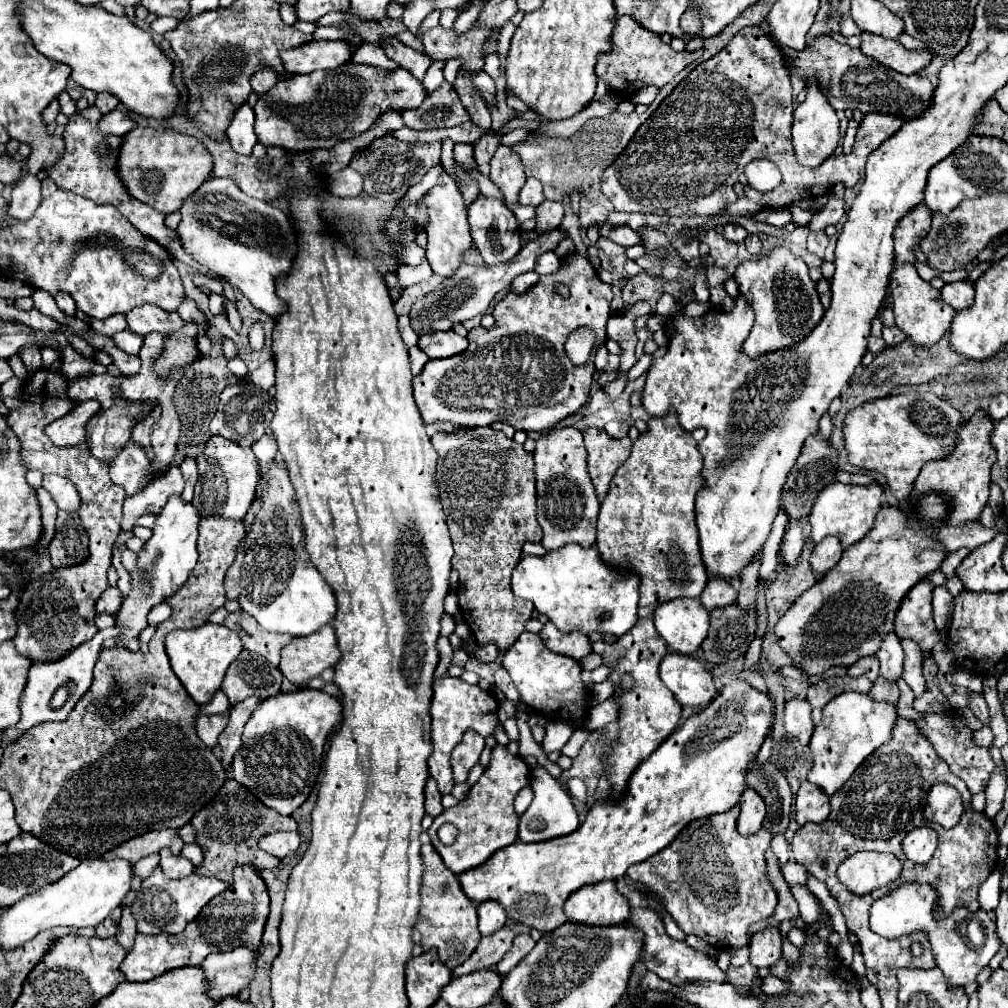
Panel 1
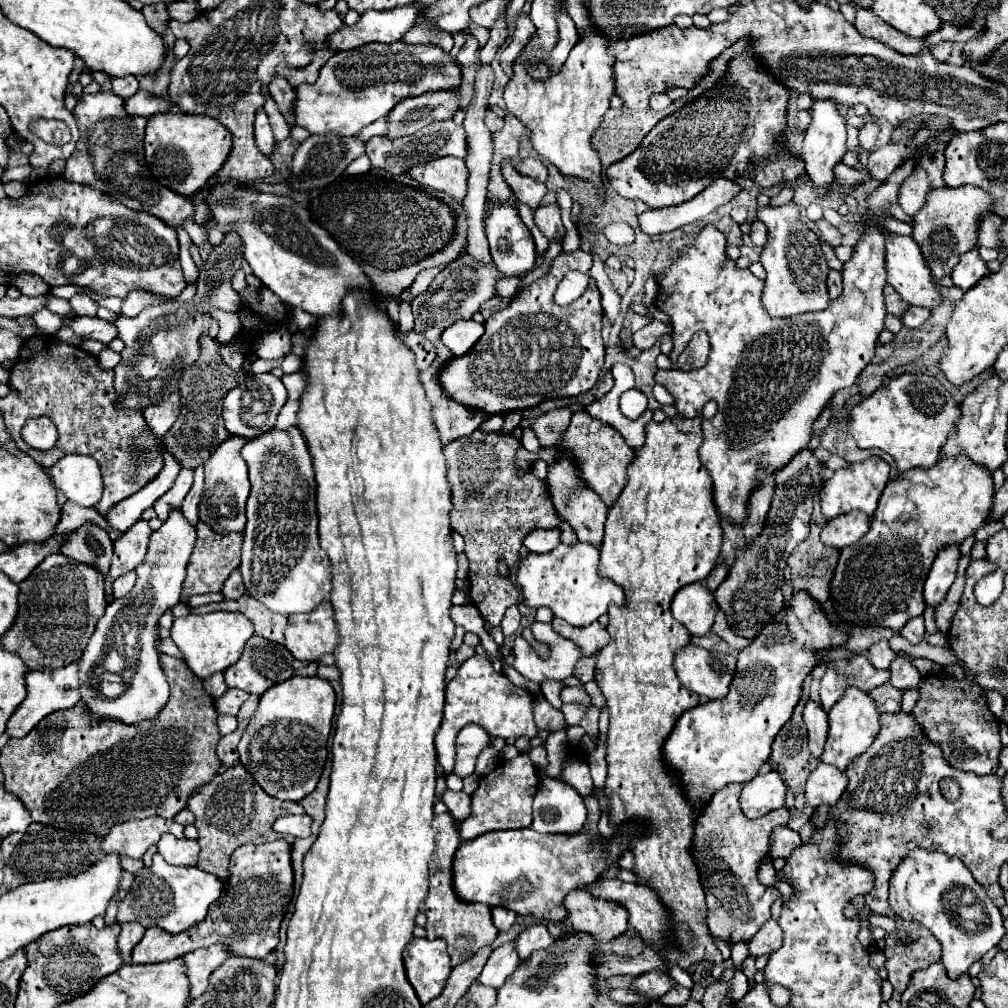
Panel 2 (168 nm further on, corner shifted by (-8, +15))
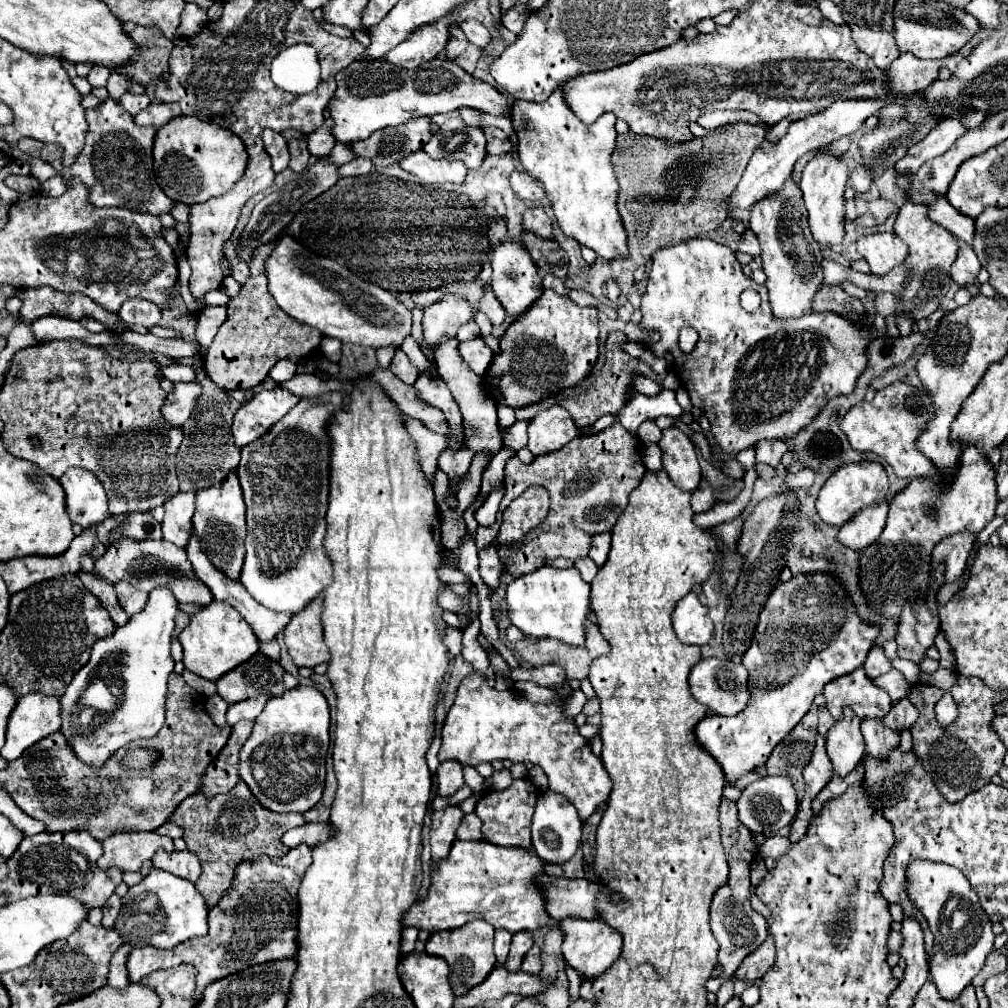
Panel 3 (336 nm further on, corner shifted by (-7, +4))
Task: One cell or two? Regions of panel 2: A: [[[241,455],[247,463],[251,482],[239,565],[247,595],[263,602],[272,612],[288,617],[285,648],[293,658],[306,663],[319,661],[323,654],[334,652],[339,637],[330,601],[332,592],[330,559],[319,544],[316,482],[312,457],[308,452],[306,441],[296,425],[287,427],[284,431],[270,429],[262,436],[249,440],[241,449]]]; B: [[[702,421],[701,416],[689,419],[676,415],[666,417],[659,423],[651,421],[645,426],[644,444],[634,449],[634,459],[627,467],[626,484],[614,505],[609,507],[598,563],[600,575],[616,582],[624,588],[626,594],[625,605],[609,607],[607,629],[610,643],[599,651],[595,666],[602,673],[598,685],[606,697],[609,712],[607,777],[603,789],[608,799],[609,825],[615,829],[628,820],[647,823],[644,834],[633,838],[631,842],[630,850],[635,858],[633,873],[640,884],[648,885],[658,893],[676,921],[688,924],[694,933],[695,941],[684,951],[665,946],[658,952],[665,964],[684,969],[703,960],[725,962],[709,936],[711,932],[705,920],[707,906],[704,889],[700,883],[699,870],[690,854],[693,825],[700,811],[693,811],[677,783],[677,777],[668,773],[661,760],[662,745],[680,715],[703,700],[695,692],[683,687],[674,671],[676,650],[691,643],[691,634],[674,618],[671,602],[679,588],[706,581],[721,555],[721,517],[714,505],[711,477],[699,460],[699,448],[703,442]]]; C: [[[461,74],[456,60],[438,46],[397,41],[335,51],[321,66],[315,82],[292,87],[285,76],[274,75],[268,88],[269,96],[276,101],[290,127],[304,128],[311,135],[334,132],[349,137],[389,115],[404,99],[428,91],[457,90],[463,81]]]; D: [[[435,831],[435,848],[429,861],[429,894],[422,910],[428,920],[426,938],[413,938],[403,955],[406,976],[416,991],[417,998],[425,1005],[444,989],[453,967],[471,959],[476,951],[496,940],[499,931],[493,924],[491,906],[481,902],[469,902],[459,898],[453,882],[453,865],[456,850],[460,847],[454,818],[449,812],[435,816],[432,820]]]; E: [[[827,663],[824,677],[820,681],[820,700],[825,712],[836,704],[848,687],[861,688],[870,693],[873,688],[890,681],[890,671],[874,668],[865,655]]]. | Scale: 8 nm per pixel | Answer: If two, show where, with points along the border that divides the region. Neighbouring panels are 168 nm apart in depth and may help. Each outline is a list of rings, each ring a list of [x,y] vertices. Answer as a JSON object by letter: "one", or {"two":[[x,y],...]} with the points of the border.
{"A":{"two":[[329,599],[326,598],[314,610],[307,613],[293,614],[288,617]]},"B":"one","C":{"two":[[295,87],[295,97],[290,111],[295,126]]},"D":{"two":[[426,938],[440,937],[444,941],[447,954],[453,966]]},"E":"one"}

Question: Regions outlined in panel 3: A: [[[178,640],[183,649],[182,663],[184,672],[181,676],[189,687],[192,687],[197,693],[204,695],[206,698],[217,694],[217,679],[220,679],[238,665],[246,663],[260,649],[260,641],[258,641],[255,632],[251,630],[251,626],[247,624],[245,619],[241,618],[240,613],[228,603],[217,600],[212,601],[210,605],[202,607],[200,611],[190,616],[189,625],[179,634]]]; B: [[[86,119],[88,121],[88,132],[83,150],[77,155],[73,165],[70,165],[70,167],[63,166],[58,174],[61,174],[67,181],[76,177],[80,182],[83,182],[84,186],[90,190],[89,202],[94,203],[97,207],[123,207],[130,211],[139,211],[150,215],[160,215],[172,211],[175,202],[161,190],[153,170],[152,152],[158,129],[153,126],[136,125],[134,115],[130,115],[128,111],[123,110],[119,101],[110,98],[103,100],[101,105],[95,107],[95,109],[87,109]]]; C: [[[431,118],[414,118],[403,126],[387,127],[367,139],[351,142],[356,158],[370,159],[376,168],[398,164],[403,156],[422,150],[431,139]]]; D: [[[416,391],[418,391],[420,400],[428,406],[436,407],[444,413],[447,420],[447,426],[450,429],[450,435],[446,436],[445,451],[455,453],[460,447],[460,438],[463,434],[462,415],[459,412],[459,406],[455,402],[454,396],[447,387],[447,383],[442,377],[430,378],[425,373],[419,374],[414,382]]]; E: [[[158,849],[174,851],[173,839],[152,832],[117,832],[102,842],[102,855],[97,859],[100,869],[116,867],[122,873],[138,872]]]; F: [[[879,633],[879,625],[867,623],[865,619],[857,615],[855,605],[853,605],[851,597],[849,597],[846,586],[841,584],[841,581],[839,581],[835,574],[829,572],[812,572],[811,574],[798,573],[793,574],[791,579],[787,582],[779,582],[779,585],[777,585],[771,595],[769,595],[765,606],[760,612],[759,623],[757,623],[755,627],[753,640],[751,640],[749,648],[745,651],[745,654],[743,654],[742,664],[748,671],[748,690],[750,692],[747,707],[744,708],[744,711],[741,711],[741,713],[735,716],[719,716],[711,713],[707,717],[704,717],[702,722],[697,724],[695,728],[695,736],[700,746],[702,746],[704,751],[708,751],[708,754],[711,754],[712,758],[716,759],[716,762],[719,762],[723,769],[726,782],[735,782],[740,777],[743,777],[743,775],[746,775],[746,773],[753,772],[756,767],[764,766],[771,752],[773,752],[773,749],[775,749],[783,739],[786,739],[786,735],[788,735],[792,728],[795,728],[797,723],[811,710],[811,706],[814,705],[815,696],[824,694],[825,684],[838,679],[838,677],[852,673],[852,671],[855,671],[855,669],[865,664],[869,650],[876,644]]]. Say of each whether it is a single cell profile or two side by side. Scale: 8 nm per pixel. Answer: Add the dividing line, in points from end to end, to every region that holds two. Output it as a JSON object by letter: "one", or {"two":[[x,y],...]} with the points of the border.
{"A":{"two":[[184,669],[186,668],[203,678],[215,682]]},"B":"one","C":"one","D":"one","E":"one","F":"one"}

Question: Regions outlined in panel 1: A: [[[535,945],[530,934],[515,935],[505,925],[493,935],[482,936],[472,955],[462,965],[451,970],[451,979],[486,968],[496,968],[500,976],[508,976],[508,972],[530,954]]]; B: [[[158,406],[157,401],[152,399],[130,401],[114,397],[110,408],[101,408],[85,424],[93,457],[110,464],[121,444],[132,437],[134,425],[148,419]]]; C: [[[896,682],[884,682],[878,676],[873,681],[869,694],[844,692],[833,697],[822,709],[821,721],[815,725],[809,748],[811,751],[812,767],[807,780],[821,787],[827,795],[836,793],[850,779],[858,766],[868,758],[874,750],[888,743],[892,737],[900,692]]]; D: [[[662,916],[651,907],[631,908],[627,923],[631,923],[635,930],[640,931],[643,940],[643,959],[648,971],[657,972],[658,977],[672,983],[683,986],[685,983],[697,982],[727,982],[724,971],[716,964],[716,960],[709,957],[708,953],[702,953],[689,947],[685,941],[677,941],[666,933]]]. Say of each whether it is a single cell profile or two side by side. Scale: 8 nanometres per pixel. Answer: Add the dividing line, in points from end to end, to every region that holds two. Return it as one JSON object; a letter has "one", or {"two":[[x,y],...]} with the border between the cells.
{"A":{"two":[[516,935],[512,940],[511,946],[495,967]]},"B":"one","C":{"two":[[869,693],[876,701],[884,701],[896,706]]},"D":"one"}

